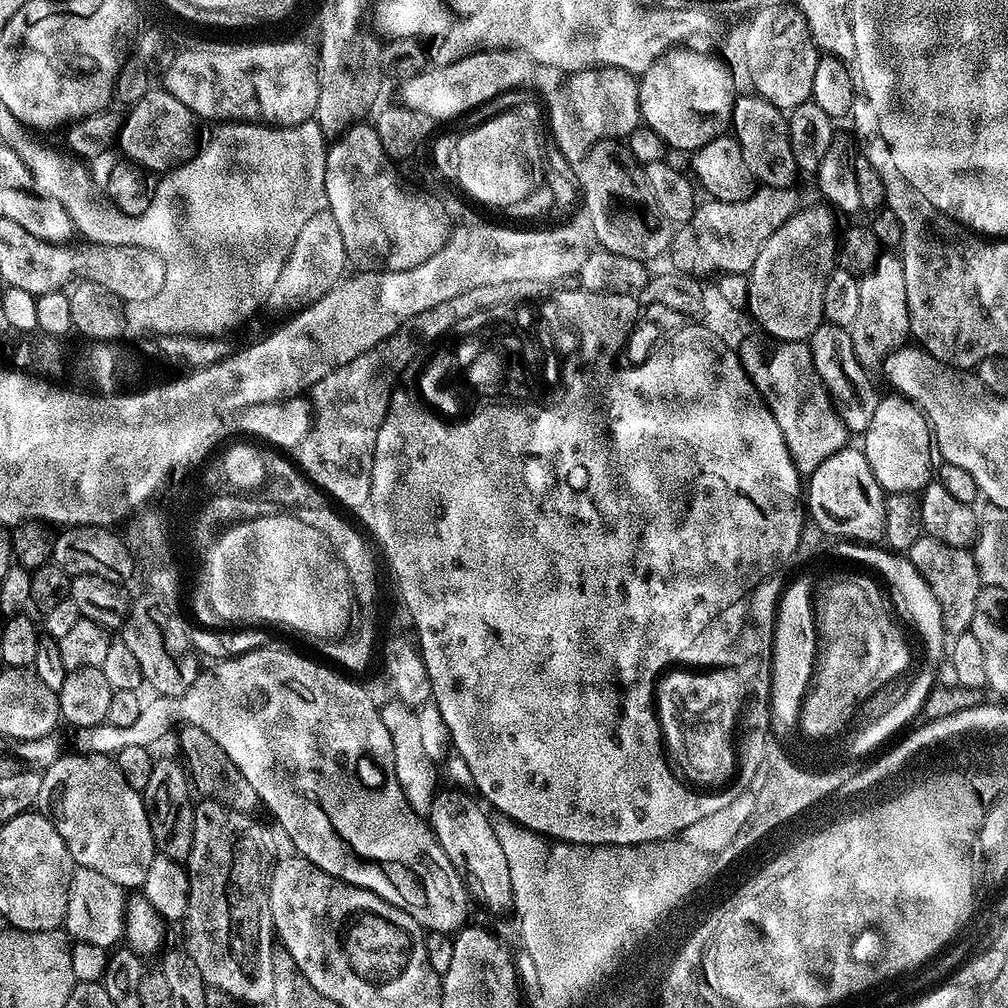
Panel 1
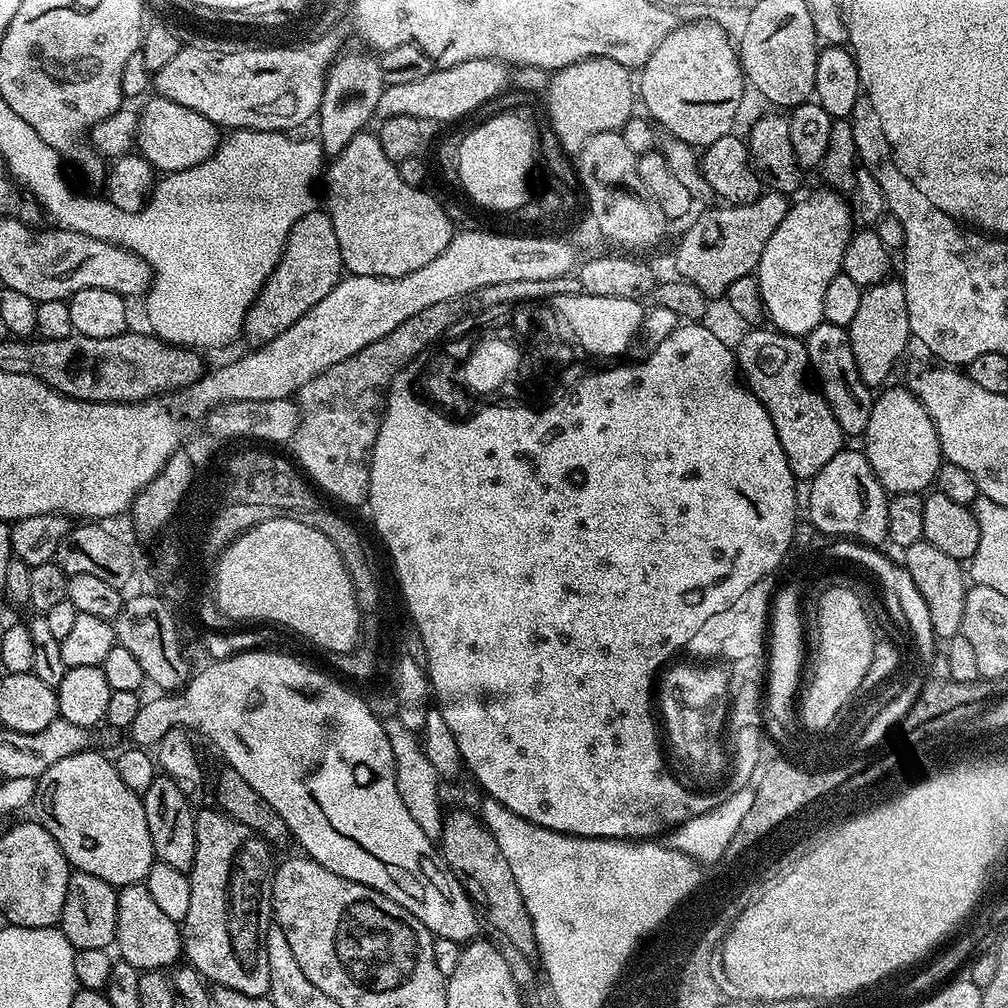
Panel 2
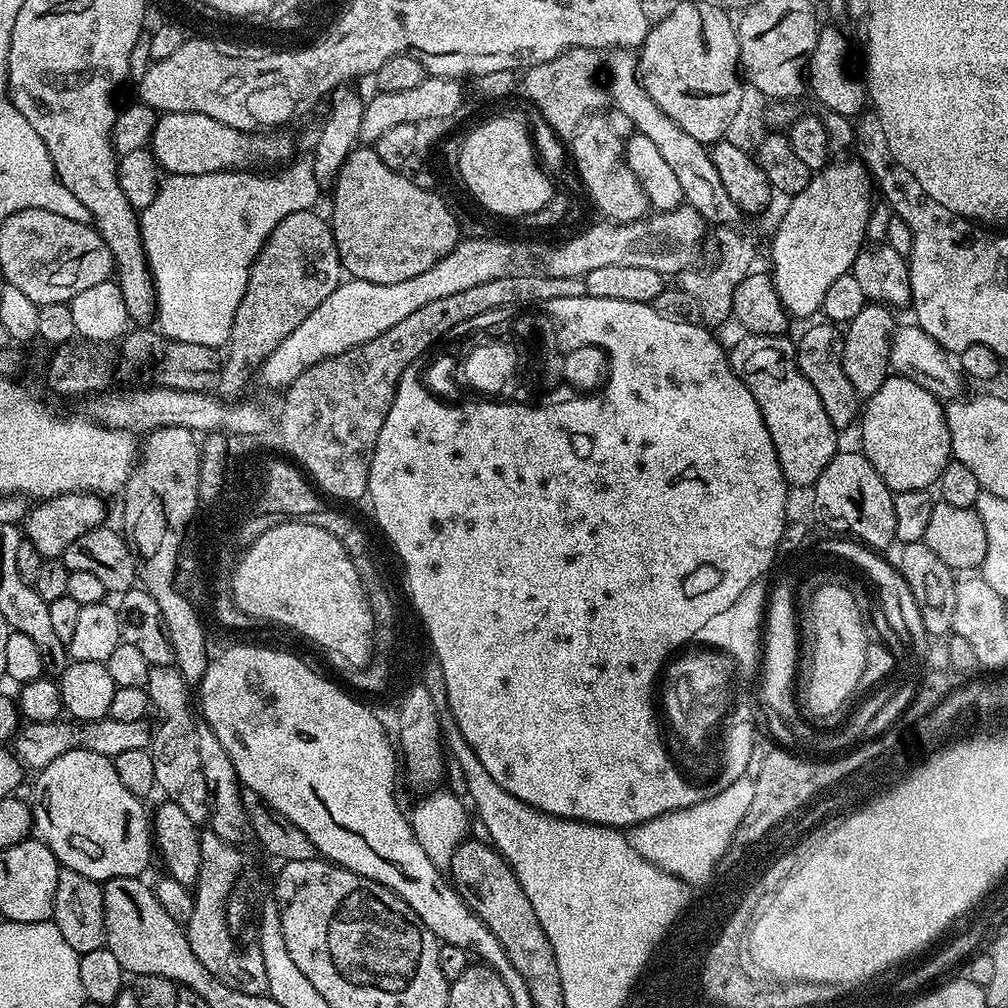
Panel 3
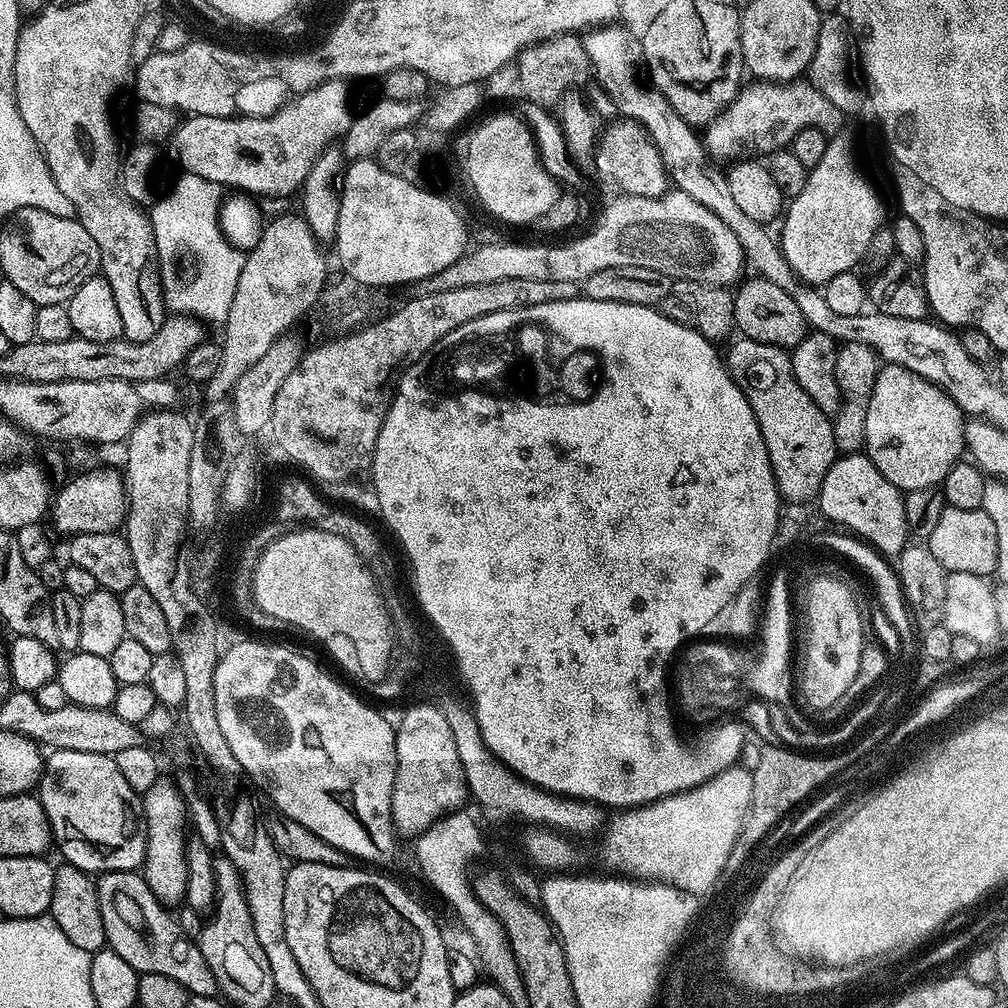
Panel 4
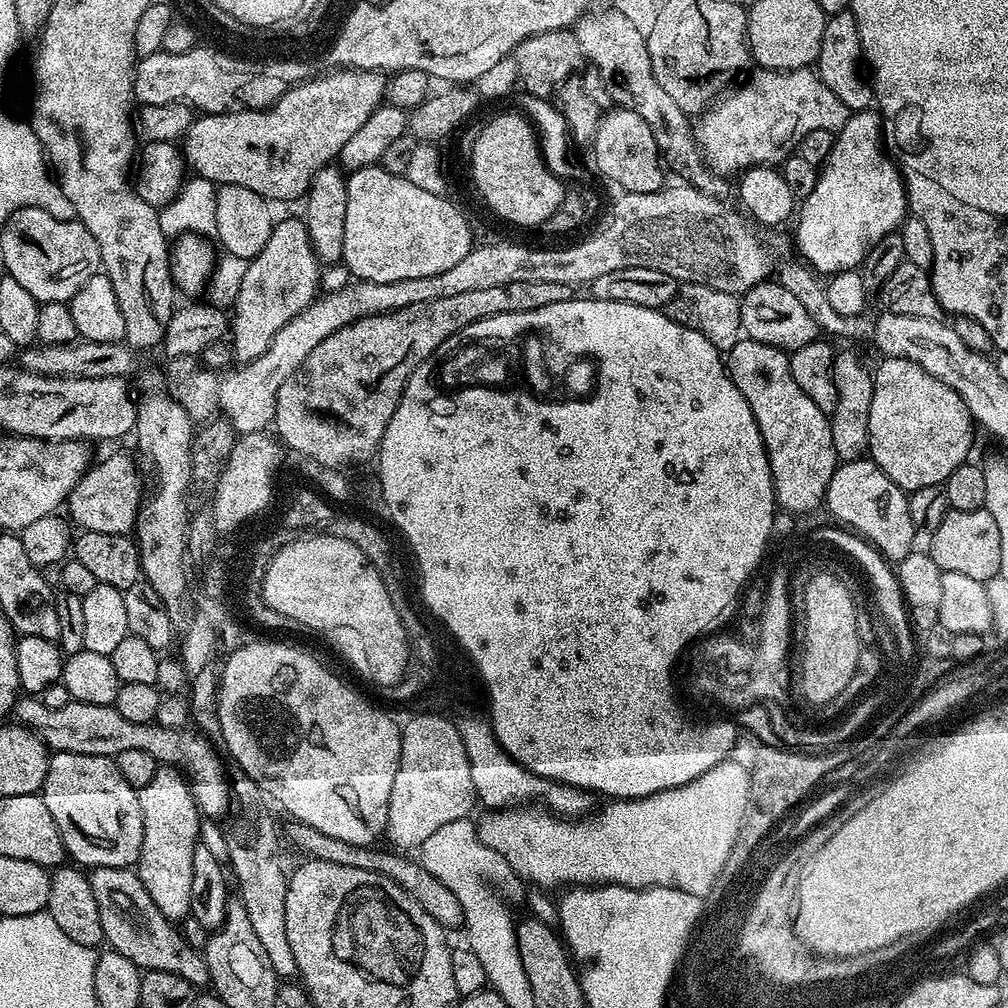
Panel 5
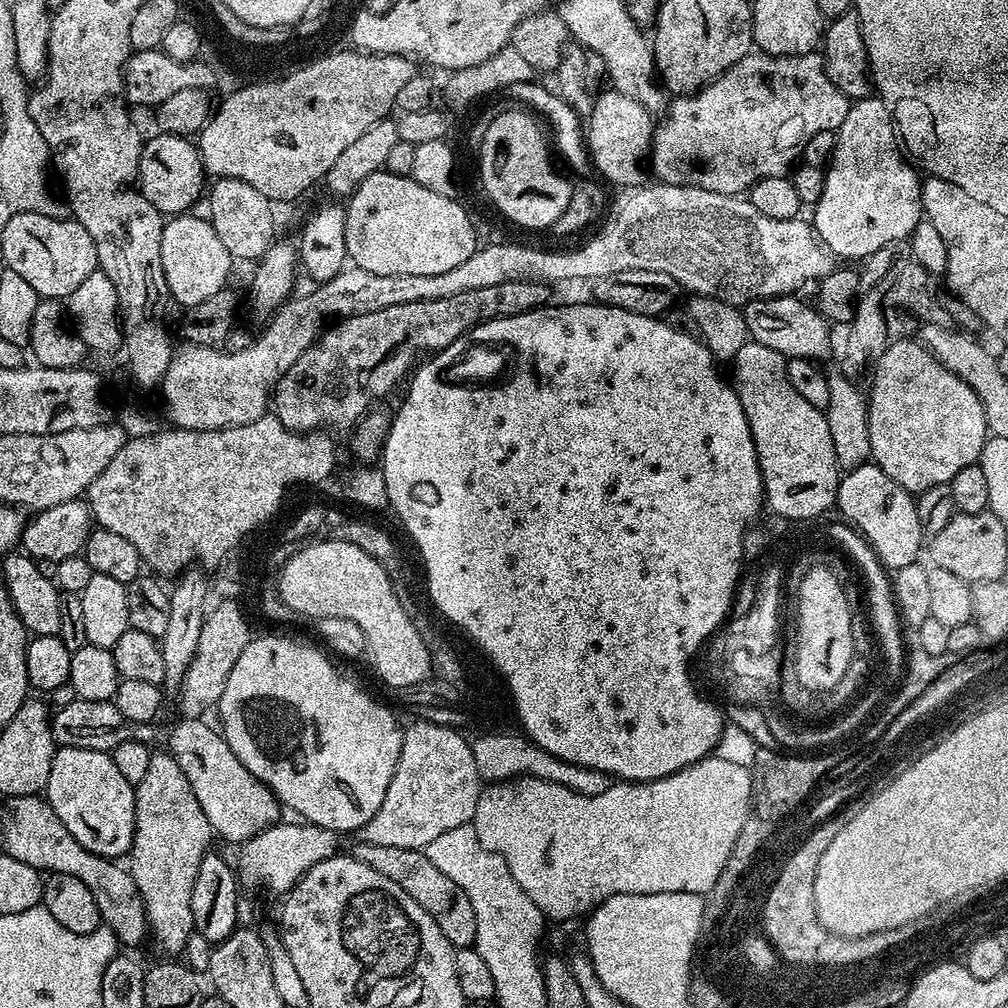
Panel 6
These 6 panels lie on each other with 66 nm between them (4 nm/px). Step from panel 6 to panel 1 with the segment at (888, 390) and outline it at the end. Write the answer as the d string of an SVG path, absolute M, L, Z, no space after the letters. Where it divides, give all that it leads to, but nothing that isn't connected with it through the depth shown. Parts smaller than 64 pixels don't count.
M898 394L881 395L878 402L878 410L874 412L874 422L862 433L862 451L870 470L874 470L874 478L878 478L878 486L889 492L915 492L919 493L933 479L934 463L934 441L932 439L932 429L928 426L925 419L915 405Z

